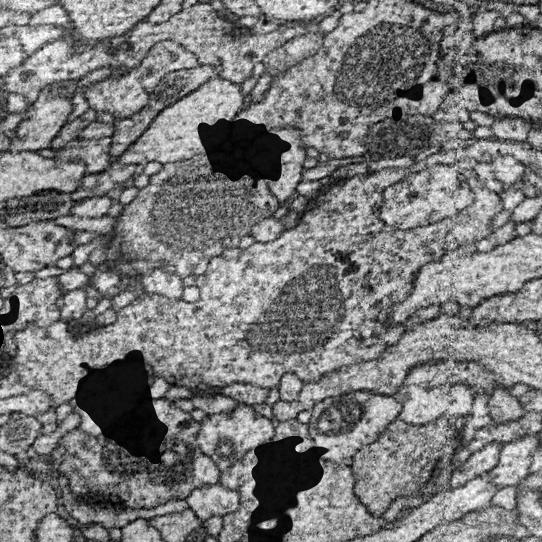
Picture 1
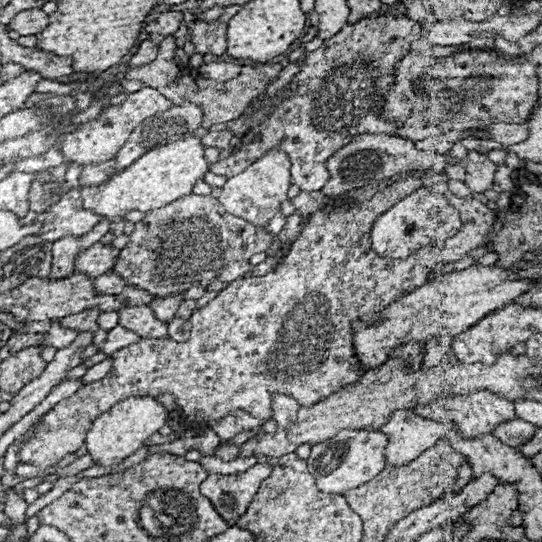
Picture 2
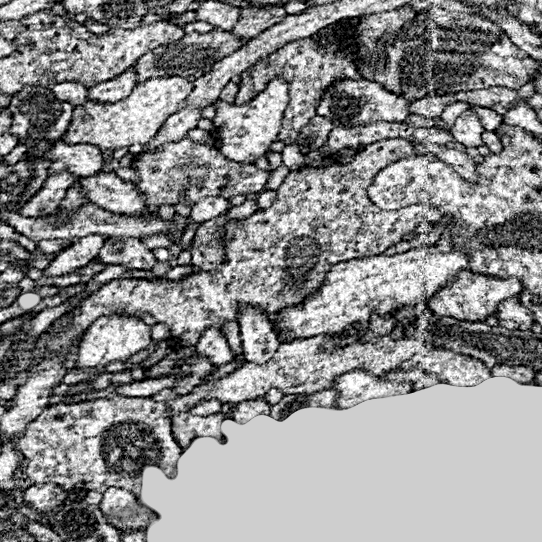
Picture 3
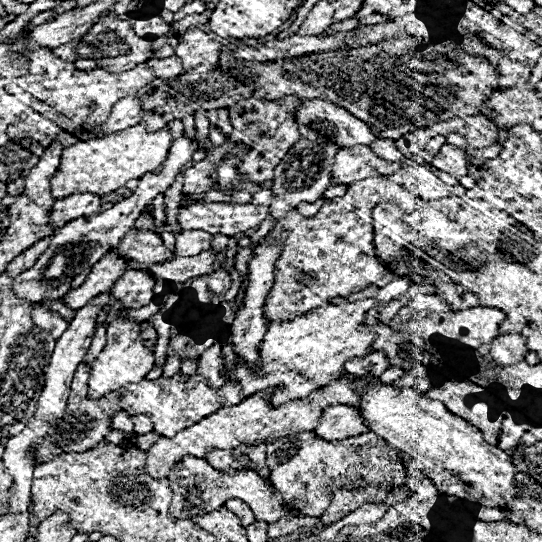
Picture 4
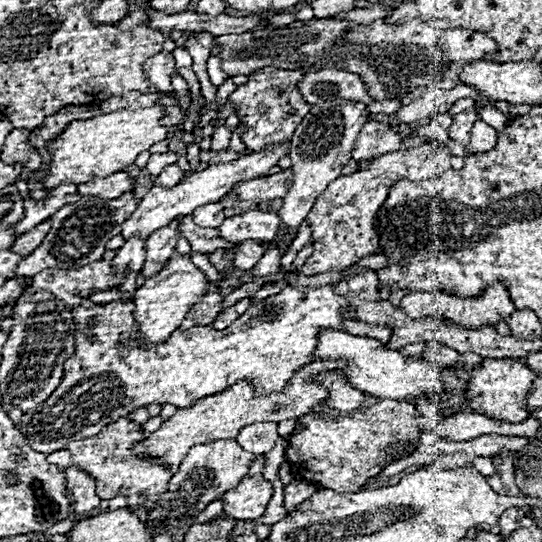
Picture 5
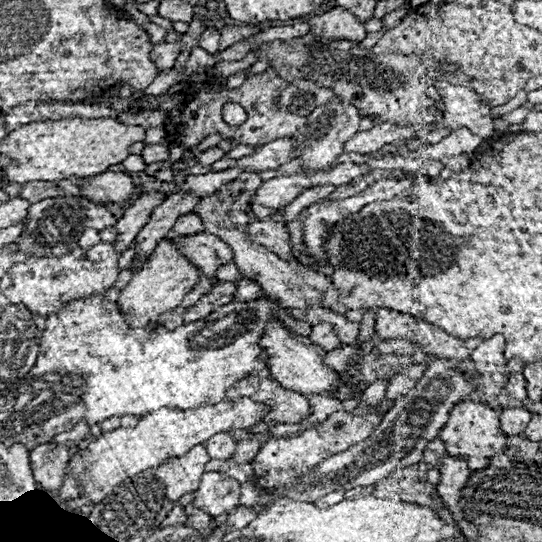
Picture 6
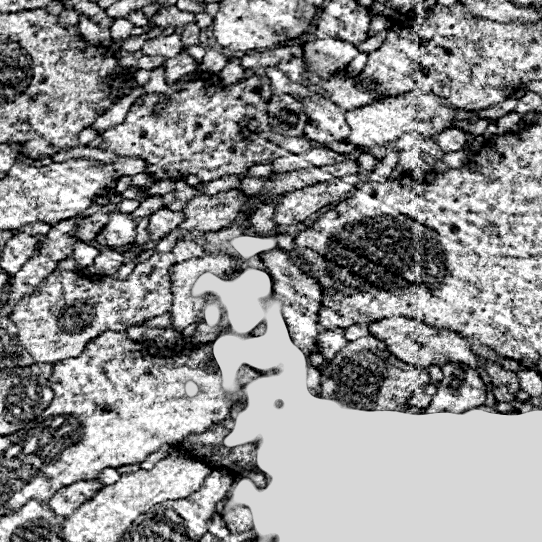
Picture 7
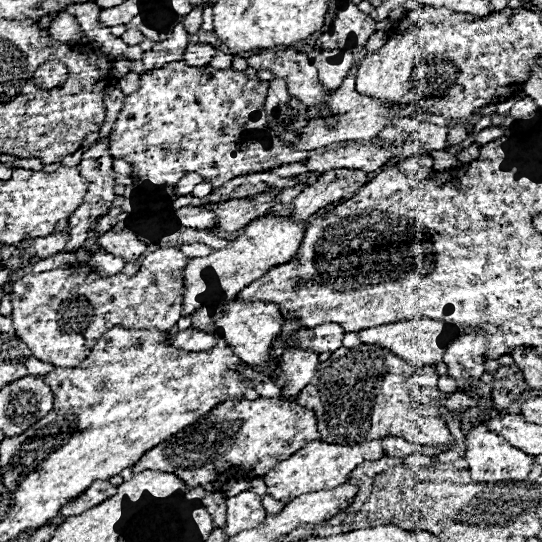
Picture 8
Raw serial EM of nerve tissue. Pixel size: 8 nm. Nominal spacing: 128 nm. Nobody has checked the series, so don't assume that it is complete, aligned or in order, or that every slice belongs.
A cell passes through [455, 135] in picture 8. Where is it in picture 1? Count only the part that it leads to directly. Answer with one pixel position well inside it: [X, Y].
[506, 168]

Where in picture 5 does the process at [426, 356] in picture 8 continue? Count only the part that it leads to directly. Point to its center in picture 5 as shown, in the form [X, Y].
[487, 310]

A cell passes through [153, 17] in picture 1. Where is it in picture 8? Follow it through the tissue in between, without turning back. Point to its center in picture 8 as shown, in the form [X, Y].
[173, 50]

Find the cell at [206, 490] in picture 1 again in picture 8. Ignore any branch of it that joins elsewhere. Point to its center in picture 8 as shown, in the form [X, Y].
[244, 512]

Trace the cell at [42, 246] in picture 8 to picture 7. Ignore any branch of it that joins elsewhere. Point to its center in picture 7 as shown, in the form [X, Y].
[19, 250]

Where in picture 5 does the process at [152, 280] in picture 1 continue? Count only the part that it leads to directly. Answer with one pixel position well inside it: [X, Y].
[161, 246]

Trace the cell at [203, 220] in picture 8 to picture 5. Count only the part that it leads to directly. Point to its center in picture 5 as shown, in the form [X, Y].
[131, 256]

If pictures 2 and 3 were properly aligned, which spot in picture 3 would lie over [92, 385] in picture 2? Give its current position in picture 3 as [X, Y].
[70, 312]

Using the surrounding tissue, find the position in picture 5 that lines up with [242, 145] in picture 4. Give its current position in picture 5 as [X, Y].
[259, 115]

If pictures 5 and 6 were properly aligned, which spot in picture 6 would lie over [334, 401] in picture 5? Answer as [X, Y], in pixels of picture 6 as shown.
[300, 413]

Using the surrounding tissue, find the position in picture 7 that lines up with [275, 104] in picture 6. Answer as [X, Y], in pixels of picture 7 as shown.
[268, 125]

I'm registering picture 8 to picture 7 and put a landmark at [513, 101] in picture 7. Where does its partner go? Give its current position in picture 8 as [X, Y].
[513, 101]

